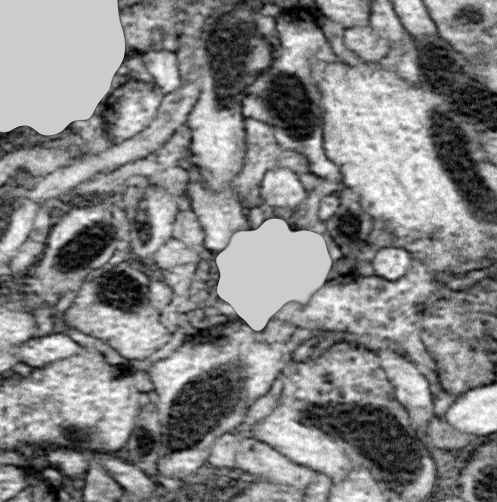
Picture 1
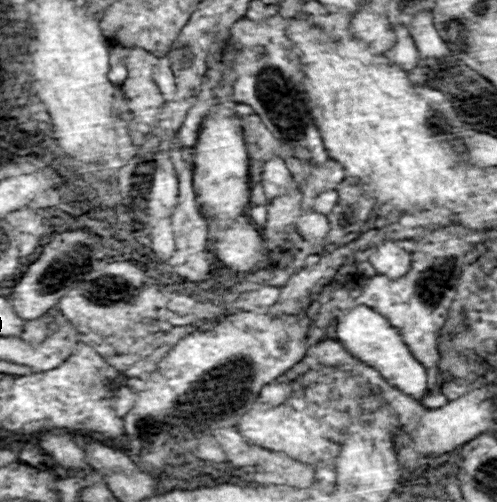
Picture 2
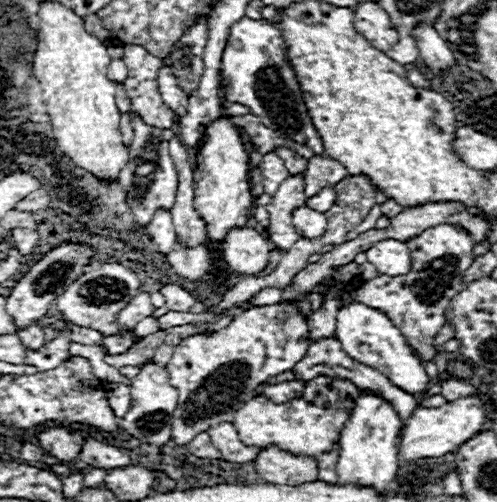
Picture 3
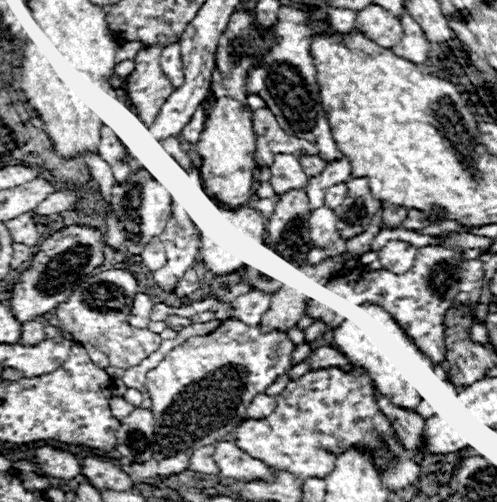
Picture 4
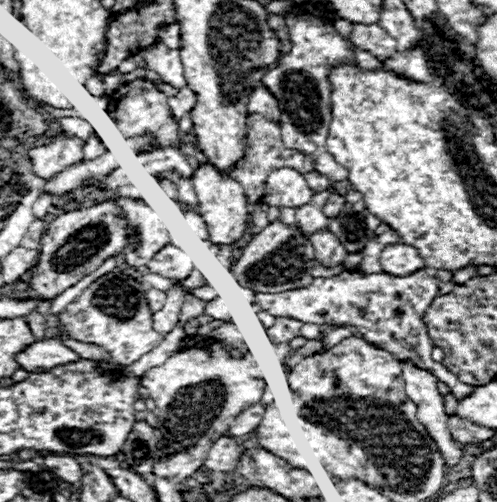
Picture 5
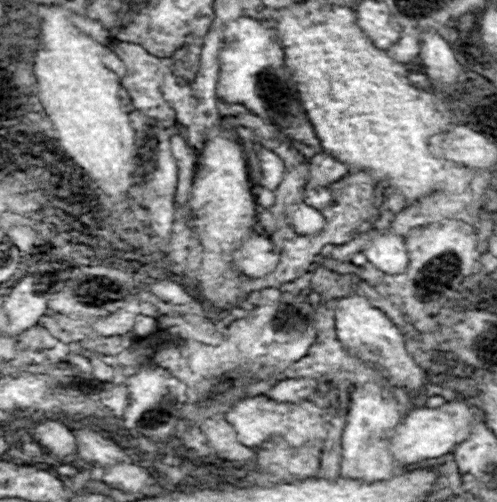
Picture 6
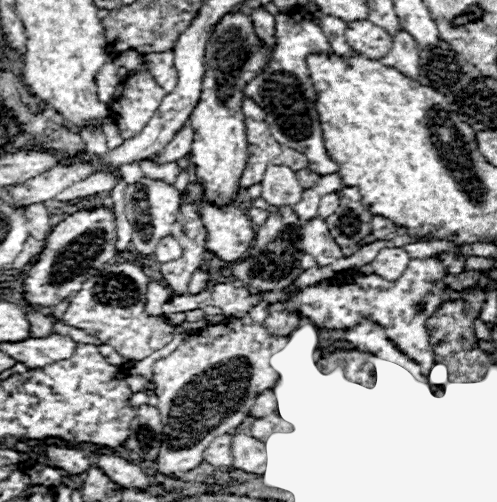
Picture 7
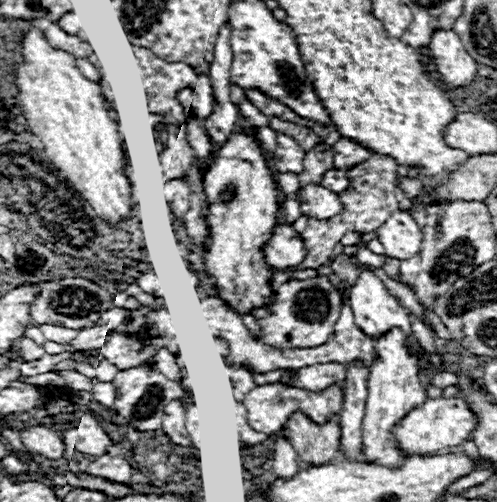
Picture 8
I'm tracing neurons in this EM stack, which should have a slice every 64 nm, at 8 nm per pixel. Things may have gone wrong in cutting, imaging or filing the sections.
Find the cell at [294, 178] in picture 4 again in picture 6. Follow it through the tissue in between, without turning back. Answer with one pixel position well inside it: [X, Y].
[273, 170]

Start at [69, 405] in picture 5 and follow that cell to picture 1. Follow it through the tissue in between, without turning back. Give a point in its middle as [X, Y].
[78, 402]

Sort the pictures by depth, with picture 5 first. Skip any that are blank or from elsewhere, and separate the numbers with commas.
5, 1, 7, 4, 2, 3, 6, 8

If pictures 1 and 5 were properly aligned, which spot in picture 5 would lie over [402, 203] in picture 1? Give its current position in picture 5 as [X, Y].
[408, 199]

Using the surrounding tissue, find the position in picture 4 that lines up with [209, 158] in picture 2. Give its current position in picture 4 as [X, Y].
[217, 150]

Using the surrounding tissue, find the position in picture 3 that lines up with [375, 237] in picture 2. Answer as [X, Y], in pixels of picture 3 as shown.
[375, 237]

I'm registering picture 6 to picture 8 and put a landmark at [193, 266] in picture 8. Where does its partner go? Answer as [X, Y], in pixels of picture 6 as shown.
[177, 278]

